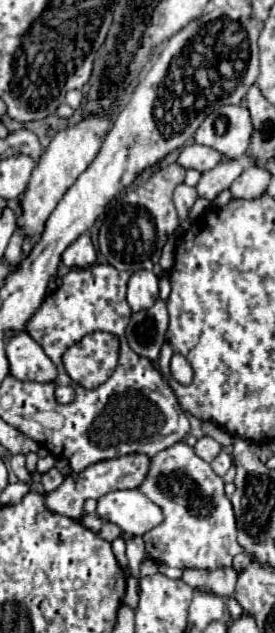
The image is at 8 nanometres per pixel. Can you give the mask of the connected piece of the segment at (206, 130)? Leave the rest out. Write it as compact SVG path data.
M224 105L212 111L196 131L196 143L224 153L226 159L240 159L252 137L250 113L244 105Z

